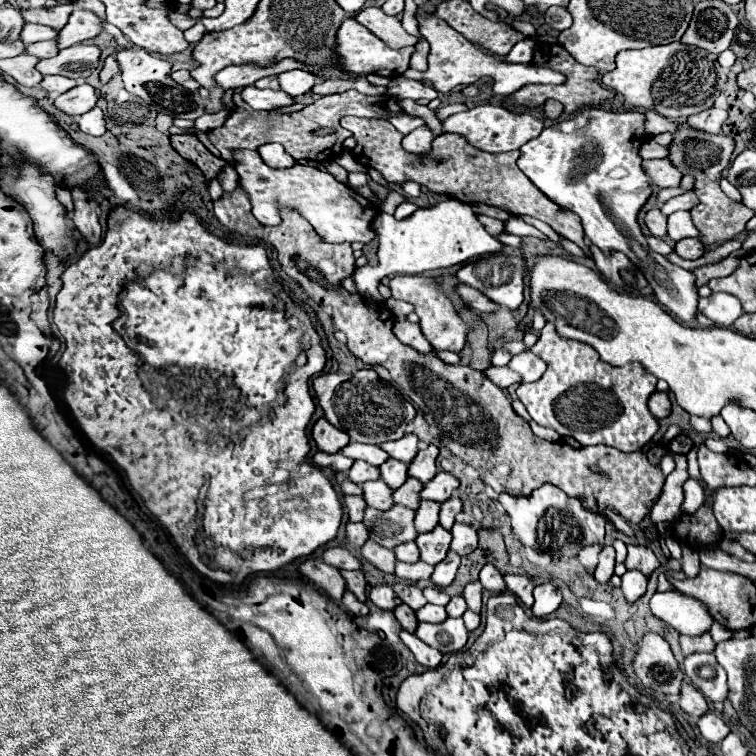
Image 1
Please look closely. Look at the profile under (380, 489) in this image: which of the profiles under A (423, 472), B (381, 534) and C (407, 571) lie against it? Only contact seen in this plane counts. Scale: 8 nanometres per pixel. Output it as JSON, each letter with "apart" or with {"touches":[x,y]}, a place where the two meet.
{"A":"apart","B":{"touches":[379,508]},"C":"apart"}

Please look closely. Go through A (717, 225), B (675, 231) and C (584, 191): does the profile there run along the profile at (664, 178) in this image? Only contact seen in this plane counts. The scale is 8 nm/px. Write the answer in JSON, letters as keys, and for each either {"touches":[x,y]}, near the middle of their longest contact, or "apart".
{"A":{"touches":[675,165]},"B":"apart","C":{"touches":[646,173]}}

